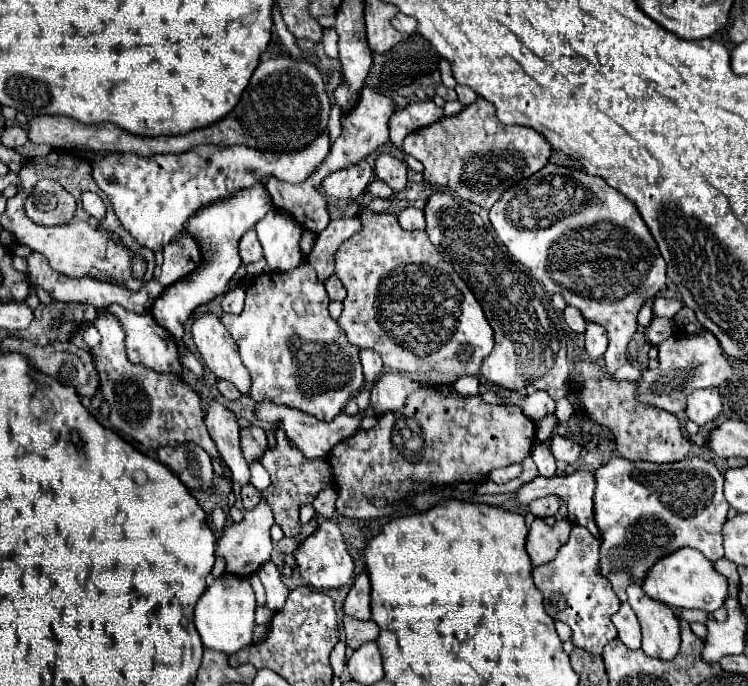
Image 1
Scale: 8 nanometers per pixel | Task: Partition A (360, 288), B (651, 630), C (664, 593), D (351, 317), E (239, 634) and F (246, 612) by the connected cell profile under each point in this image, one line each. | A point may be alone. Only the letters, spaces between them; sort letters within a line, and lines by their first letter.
A D
B
C
E F

